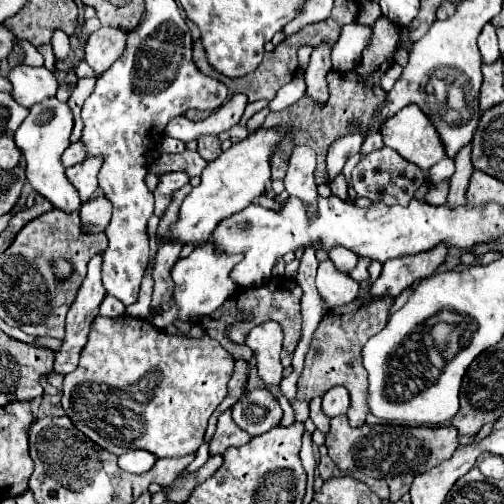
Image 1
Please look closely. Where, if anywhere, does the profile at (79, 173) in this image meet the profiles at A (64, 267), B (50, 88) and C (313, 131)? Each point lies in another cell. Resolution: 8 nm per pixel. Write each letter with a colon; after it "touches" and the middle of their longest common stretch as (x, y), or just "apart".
A: apart
B: apart
C: apart

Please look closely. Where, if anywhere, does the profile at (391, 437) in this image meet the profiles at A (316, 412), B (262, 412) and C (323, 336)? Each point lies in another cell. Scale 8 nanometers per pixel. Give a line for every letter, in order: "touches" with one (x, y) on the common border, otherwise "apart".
A: touches (330, 426)
B: apart
C: touches (350, 424)

